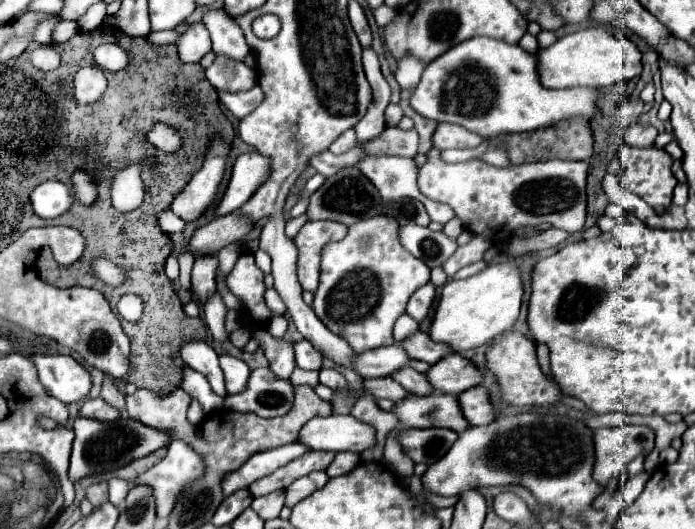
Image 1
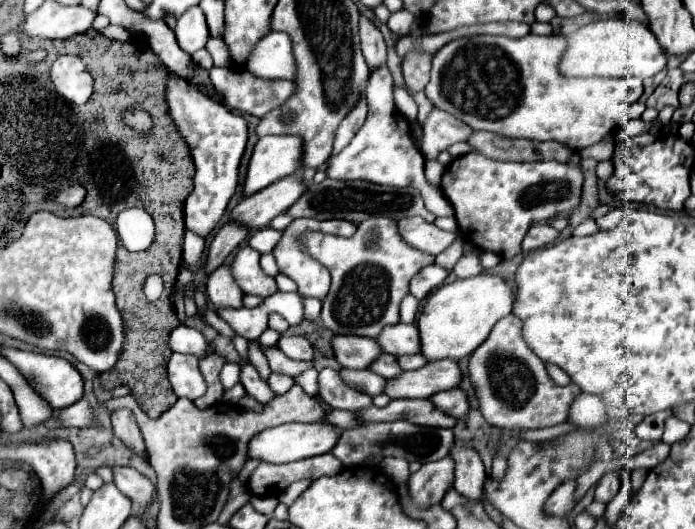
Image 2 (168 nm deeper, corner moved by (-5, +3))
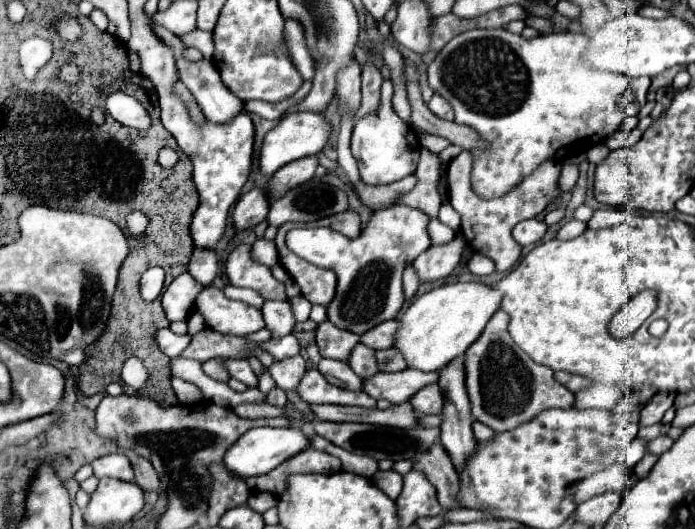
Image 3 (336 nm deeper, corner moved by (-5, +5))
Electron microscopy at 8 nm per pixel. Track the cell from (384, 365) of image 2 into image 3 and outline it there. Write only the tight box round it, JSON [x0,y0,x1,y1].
[349,344,379,378]

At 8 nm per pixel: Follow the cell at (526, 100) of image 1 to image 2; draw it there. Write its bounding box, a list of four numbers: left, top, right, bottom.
[425,34,643,152]

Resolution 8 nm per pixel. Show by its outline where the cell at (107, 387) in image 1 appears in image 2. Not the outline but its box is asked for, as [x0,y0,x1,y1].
[111,410,145,456]

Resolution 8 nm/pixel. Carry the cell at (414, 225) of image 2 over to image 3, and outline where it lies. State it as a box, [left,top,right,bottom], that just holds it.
[427,218,455,246]

